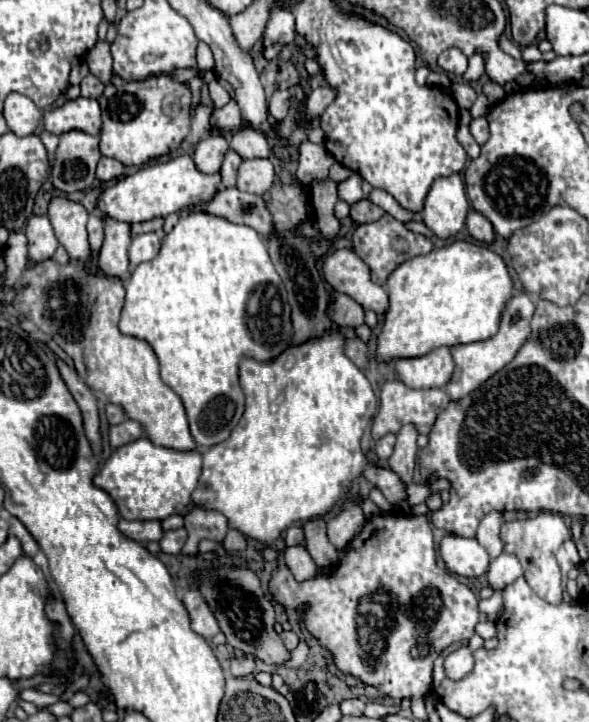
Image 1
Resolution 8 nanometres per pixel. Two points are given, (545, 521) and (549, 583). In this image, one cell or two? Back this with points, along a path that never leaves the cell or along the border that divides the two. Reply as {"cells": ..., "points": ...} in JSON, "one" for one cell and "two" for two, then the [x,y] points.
{"cells":"one","points":[[544,552]]}

